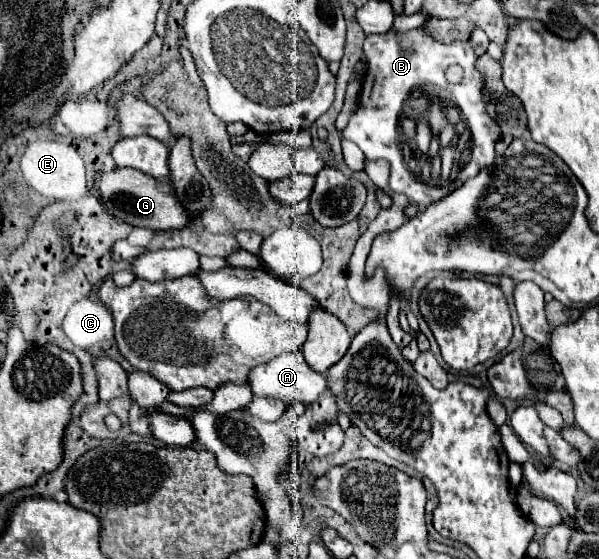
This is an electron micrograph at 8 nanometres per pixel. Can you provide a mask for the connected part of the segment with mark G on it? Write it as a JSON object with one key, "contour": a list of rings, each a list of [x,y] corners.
{"contour":[[[117,168],[113,172],[101,174],[99,192],[107,210],[131,226],[143,226],[155,232],[157,230],[167,232],[167,230],[181,230],[189,222],[189,214],[177,200],[169,180],[157,180],[135,168]]]}

